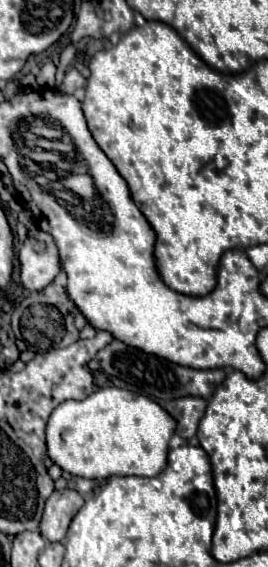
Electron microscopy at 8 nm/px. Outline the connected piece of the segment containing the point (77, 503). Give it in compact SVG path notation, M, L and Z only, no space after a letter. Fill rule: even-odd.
M63 488L55 490L51 498L45 502L45 512L41 518L41 534L49 542L61 542L67 534L67 528L77 514L77 510L83 506L83 496L77 490Z

